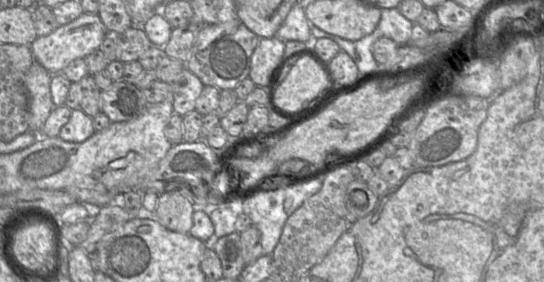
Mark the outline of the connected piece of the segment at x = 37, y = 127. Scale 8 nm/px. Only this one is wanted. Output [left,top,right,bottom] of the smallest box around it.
[25,60,54,132]

